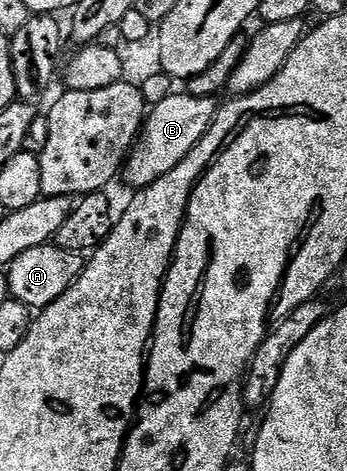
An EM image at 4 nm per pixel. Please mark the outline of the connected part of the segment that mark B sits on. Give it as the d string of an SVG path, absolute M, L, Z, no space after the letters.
M173 92L168 98L153 105L143 121L142 131L120 174L125 184L141 190L158 181L193 150L209 130L219 110L215 97L196 97L187 92Z

